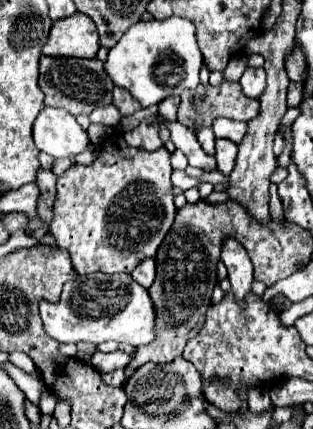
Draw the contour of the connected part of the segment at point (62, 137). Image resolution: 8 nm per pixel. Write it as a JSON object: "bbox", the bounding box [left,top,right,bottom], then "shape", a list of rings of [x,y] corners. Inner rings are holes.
{"bbox":[34,107,90,159],"shape":[[[44,107],[34,121],[34,143],[54,159],[82,153],[90,141],[88,133],[64,109]]]}

